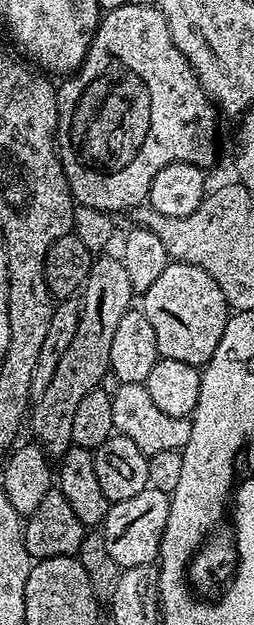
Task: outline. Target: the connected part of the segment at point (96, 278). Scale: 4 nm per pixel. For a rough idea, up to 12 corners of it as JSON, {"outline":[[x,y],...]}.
{"outline":[[93,263],[78,331],[30,428],[52,458],[73,447],[74,413],[99,388],[114,329],[133,307],[126,266]]}

